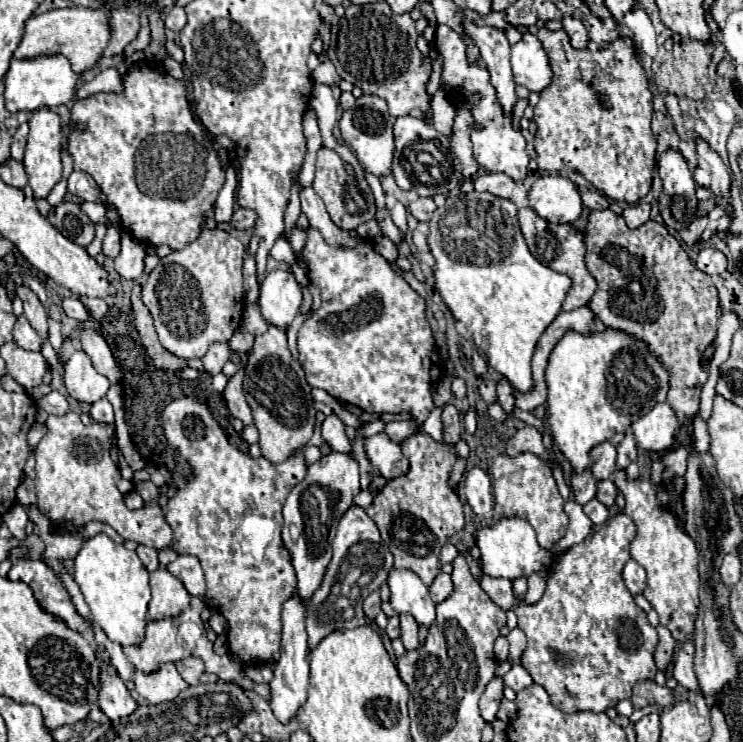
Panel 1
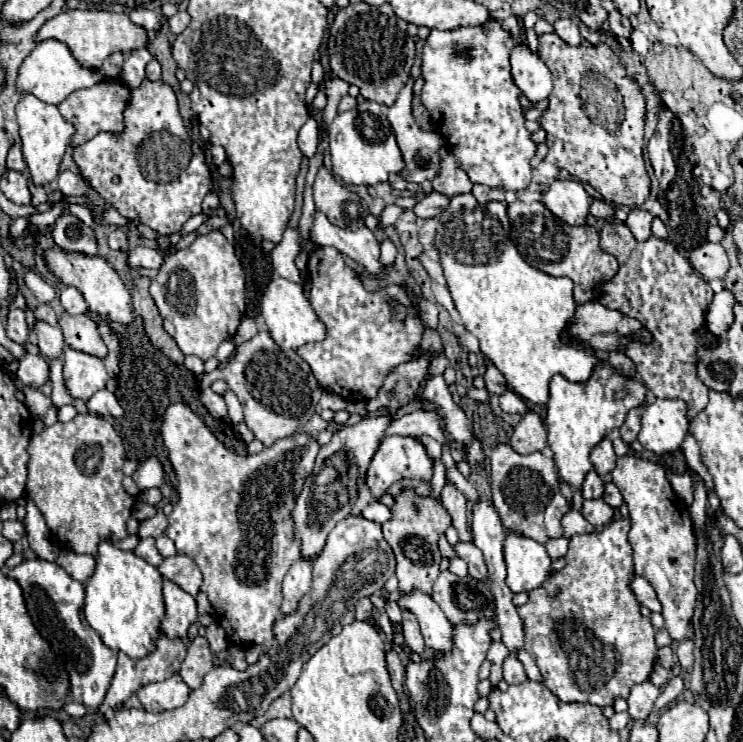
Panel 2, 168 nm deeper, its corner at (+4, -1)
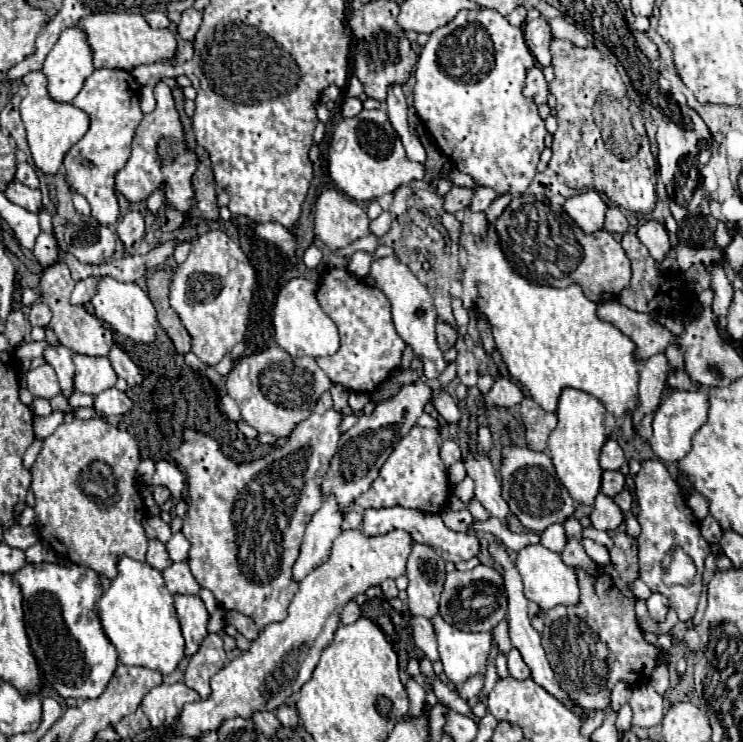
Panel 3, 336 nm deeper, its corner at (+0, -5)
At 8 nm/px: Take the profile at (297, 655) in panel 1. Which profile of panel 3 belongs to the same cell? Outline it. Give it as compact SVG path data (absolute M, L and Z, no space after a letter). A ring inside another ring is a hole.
M328 495L326 501L322 503L322 507L314 513L312 521L306 525L306 535L304 535L304 541L302 541L300 557L298 557L296 565L294 565L294 577L296 577L296 581L302 581L312 569L316 569L316 567L320 567L324 561L328 561L330 549L332 549L332 541L342 533L342 529L340 529L342 517L344 517L344 511L340 509L336 497L334 497L334 495Z

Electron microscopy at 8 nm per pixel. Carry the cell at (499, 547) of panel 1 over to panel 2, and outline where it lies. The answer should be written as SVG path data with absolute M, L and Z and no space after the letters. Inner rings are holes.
M508 533L504 539L506 585L514 591L532 591L540 587L550 573L550 557L546 547L518 533Z

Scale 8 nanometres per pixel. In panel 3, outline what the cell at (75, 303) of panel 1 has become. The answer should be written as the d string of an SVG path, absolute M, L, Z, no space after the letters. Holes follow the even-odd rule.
M86 277L86 279L78 281L74 291L72 291L72 303L74 305L86 305L96 295L96 283L98 281L100 281L100 277Z

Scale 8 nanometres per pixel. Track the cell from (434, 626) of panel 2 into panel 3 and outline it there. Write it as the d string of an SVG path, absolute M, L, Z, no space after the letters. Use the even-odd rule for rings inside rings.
M440 615L432 619L438 635L438 651L444 673L454 685L462 685L472 675L486 673L486 661L492 649L492 633L464 633L452 629Z

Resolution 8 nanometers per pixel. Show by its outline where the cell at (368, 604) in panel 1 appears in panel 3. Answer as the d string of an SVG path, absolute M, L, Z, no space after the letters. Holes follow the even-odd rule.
M348 601L340 613L340 625L350 625L362 617L362 609L356 601Z

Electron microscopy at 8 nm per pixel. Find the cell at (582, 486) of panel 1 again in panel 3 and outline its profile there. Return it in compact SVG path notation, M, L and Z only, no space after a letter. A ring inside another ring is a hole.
M604 471L602 475L602 491L608 497L614 497L616 493L620 493L624 489L624 473L622 471Z

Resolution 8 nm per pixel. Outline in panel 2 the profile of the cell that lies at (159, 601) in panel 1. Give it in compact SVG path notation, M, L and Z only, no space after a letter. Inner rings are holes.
M164 579L162 593L164 593L164 607L166 607L162 631L172 639L184 637L190 623L196 621L196 617L198 617L196 601L192 595L182 591L176 583L172 583L168 579Z

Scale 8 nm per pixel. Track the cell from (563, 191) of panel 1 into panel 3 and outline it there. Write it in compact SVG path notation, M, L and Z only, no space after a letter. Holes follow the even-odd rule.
M586 191L576 197L570 197L564 205L566 213L584 229L584 233L594 233L604 227L604 217L608 205L596 191Z

